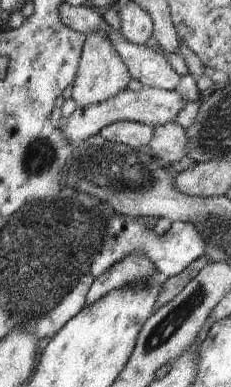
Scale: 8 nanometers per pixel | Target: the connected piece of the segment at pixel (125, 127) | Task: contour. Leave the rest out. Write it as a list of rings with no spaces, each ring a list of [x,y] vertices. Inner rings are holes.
[[[116,121],[102,128],[99,135],[114,143],[138,149],[148,146],[154,134],[154,127],[136,121]]]

